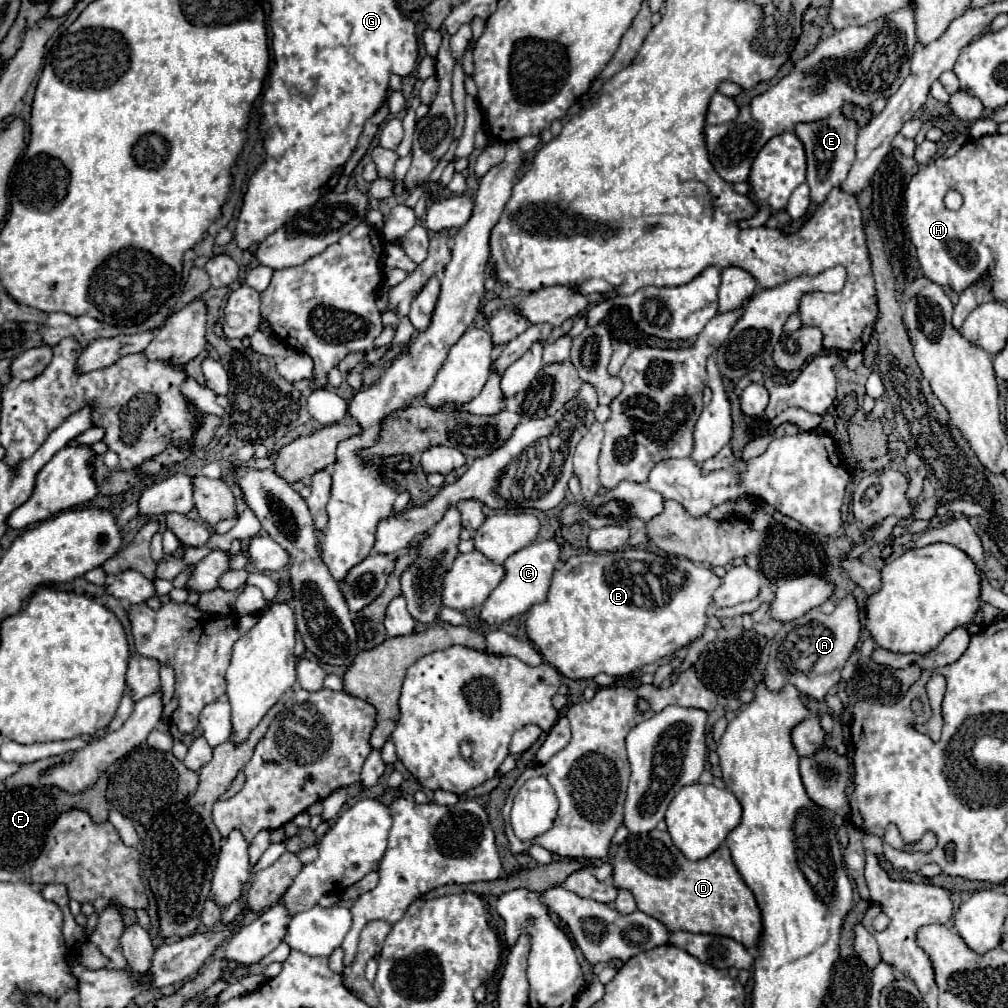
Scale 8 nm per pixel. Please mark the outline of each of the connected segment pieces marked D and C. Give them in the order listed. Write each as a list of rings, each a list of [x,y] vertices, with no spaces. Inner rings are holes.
[[[651,830],[649,834],[629,834],[627,840],[619,844],[611,866],[613,884],[629,890],[635,896],[637,908],[659,920],[669,932],[687,930],[695,934],[721,934],[735,938],[745,944],[745,948],[757,946],[761,912],[757,912],[753,892],[739,876],[725,844],[711,856],[691,862],[677,850],[667,832]]]
[[[535,540],[533,544],[525,546],[523,550],[515,552],[513,556],[509,556],[503,562],[503,566],[505,566],[503,580],[483,602],[477,618],[487,624],[503,624],[503,622],[511,620],[513,616],[525,614],[533,604],[545,602],[557,562],[559,562],[559,544],[555,540]]]

